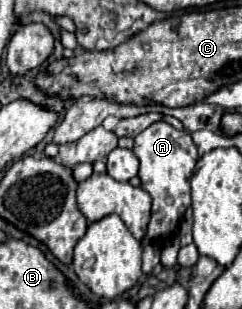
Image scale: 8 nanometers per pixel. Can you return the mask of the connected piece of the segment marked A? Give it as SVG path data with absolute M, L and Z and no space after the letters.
M156 121L140 135L136 135L132 151L140 159L138 177L142 179L142 189L152 197L152 217L142 243L170 241L172 233L184 217L186 207L190 207L190 177L198 161L196 145L186 131L178 131L166 121Z

